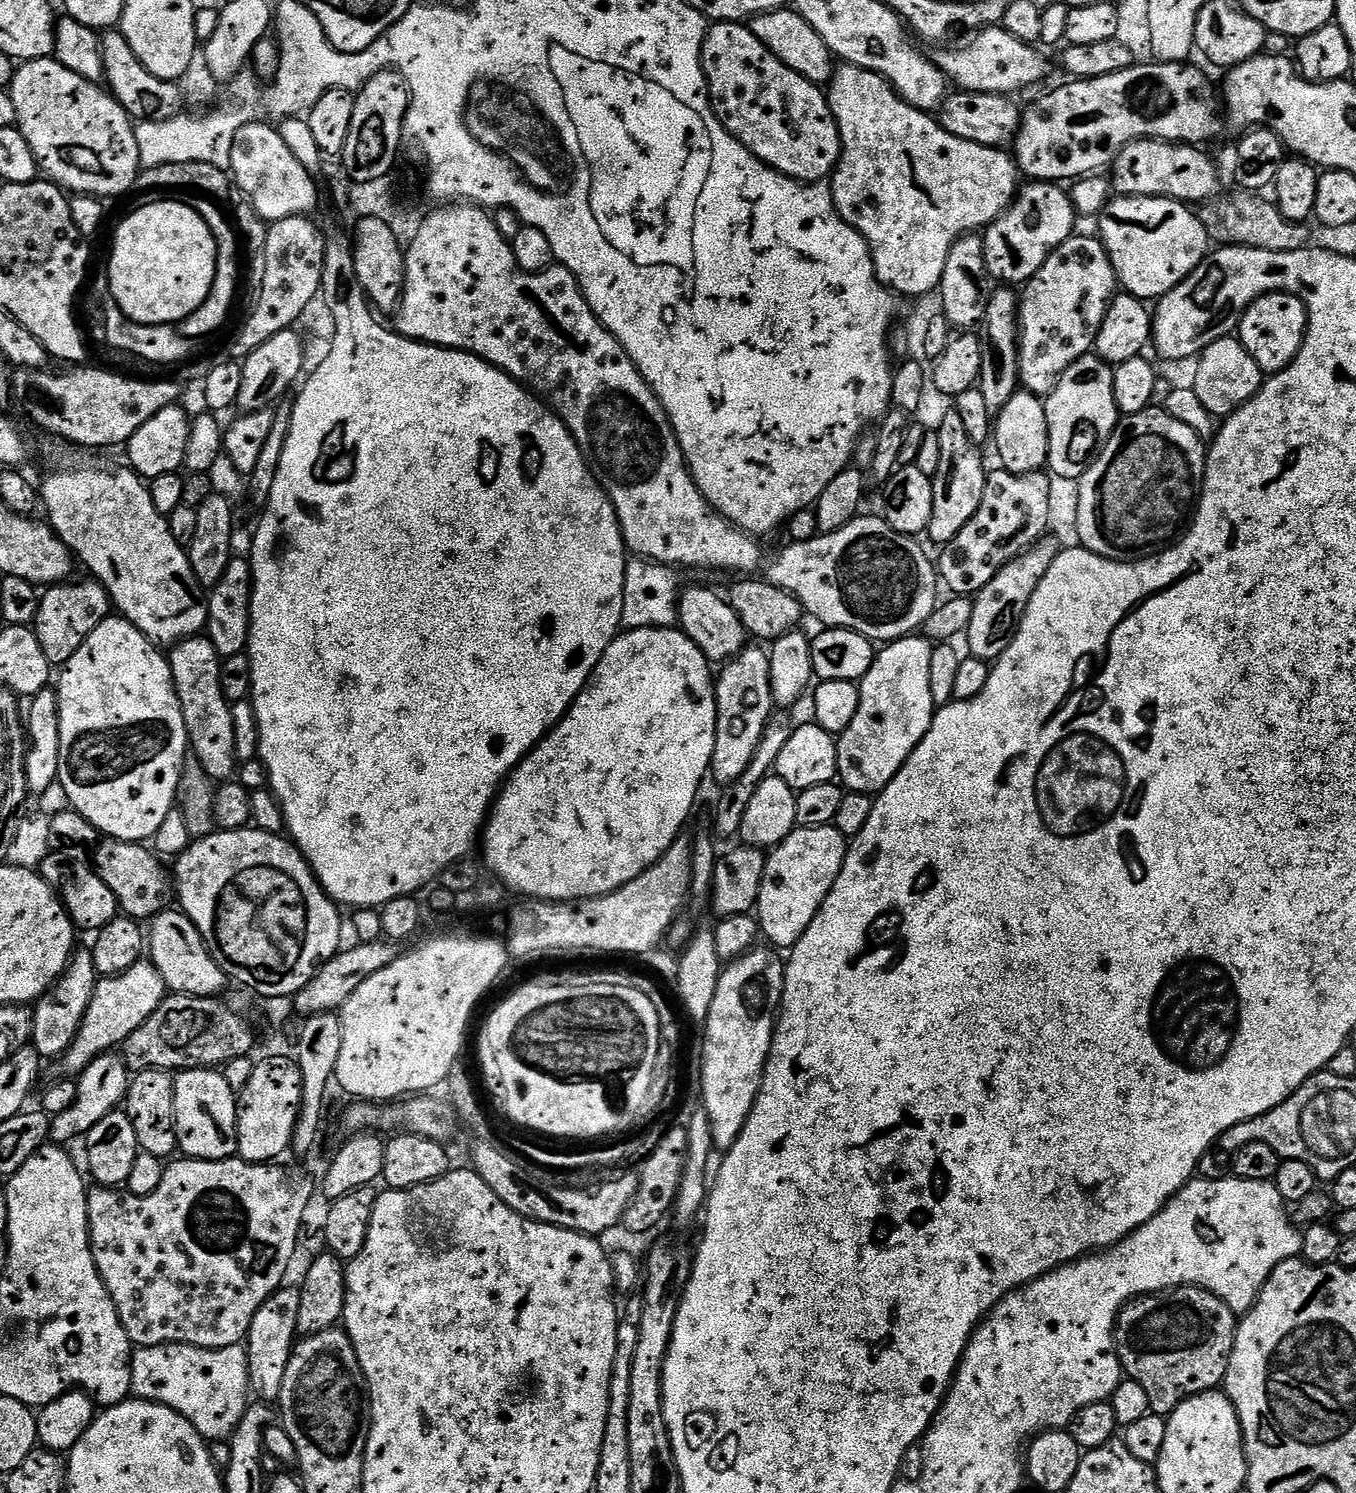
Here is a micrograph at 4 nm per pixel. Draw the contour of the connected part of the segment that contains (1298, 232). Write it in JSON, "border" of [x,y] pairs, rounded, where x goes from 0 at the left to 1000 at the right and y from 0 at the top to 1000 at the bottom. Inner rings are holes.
{"border":[[[913,131],[912,133],[896,132],[884,140],[885,149],[893,163],[903,166],[919,165],[940,169],[951,169],[965,164],[967,153],[962,149],[948,147],[937,135],[931,136],[924,131]]]}

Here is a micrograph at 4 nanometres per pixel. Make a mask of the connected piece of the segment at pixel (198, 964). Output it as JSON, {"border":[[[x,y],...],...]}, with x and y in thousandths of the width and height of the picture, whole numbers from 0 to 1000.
{"border":[[[122,610],[112,614],[108,619],[108,638],[115,652],[121,656],[125,665],[133,667],[163,666],[162,664],[170,659],[168,654],[158,644],[153,634],[147,629],[143,618],[132,610]]]}

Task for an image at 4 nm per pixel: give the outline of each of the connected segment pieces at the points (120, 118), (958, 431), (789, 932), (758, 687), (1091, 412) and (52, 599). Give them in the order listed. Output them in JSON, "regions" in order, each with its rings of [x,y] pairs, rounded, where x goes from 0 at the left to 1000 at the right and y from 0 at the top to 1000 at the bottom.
{"regions":[[[[40,39],[17,41],[9,50],[11,85],[19,92],[27,113],[50,130],[72,133],[92,131],[105,115],[98,81],[74,58],[55,47],[49,47]]],[[[704,275],[698,276],[697,281],[690,291],[692,293],[692,315],[686,319],[689,339],[683,359],[685,359],[690,366],[695,366],[706,358],[709,352],[712,352],[712,350],[721,342],[726,330],[727,313],[726,313],[726,308],[723,306],[723,301],[718,298],[717,294],[709,285],[709,281]]],[[[610,552],[603,555],[588,553],[576,565],[572,566],[566,571],[556,613],[559,617],[560,624],[562,625],[563,629],[564,627],[567,630],[564,630],[567,633],[572,634],[573,636],[583,636],[591,628],[591,626],[594,626],[597,618],[600,618],[606,604],[612,599],[612,596],[621,583],[623,570],[624,561],[616,553]]],[[[548,433],[530,448],[532,450],[527,455],[528,491],[524,520],[531,526],[541,524],[550,516],[571,477],[569,463],[567,462],[566,438],[563,433],[560,434]]],[[[808,237],[795,240],[779,254],[779,258],[776,259],[776,262],[773,263],[770,268],[770,277],[773,286],[772,315],[777,319],[779,318],[782,319],[785,322],[791,322],[790,323],[796,322],[796,318],[802,314],[810,298],[820,291],[820,289],[822,288],[823,285],[827,281],[822,269],[820,246]]],[[[44,390],[29,400],[25,415],[27,430],[39,445],[46,446],[60,433],[60,430],[81,412],[80,396],[72,390],[52,391]]]]}

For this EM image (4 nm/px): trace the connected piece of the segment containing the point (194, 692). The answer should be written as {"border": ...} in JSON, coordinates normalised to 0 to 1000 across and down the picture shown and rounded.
{"border":[[[139,427],[132,429],[126,435],[126,437],[127,439],[123,440],[124,448],[127,450],[127,458],[130,460],[130,467],[133,471],[136,486],[139,490],[141,506],[146,508],[149,516],[152,516],[152,518],[157,524],[167,523],[170,520],[168,520],[170,517],[172,519],[176,508],[174,509],[174,488],[171,486],[171,477],[168,475],[170,474],[162,462],[163,440],[159,439],[156,431],[152,427]]]}

